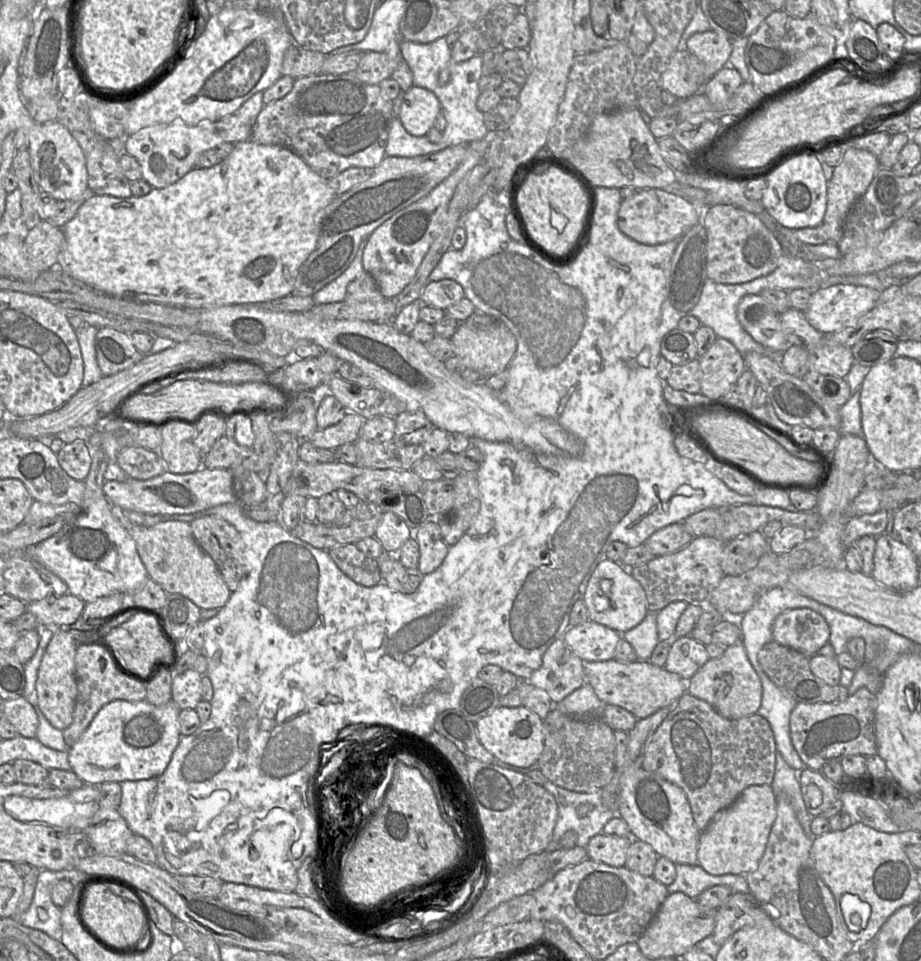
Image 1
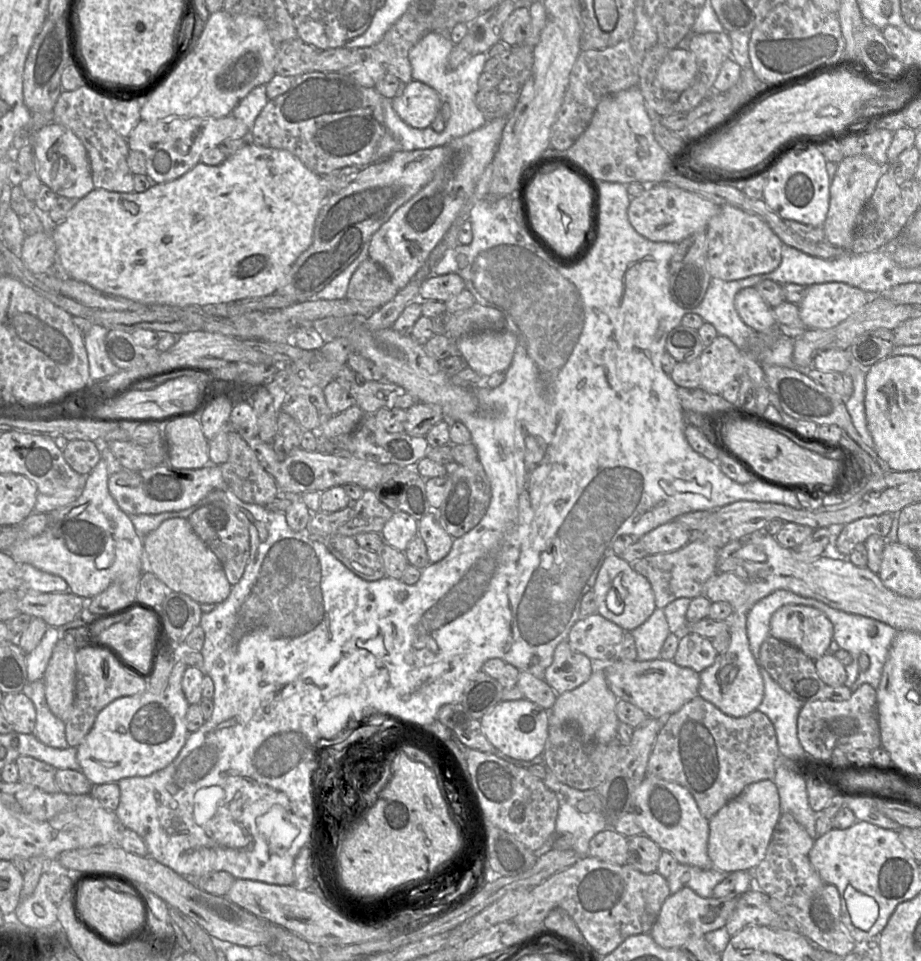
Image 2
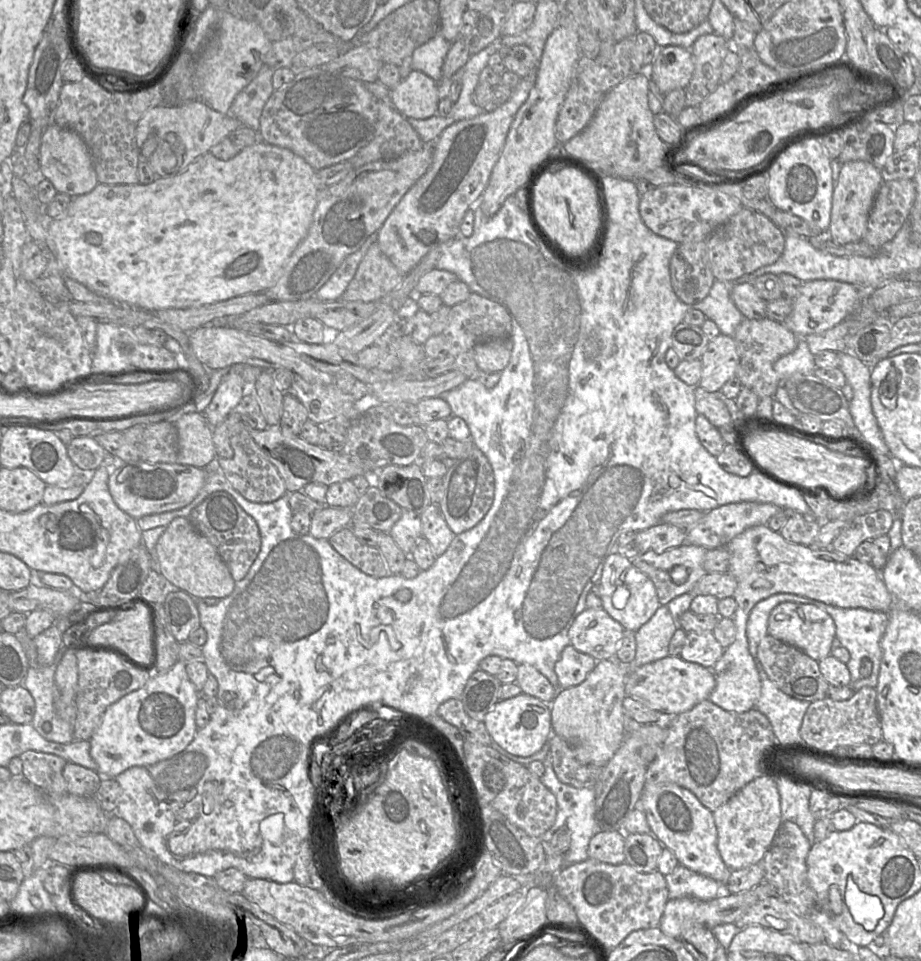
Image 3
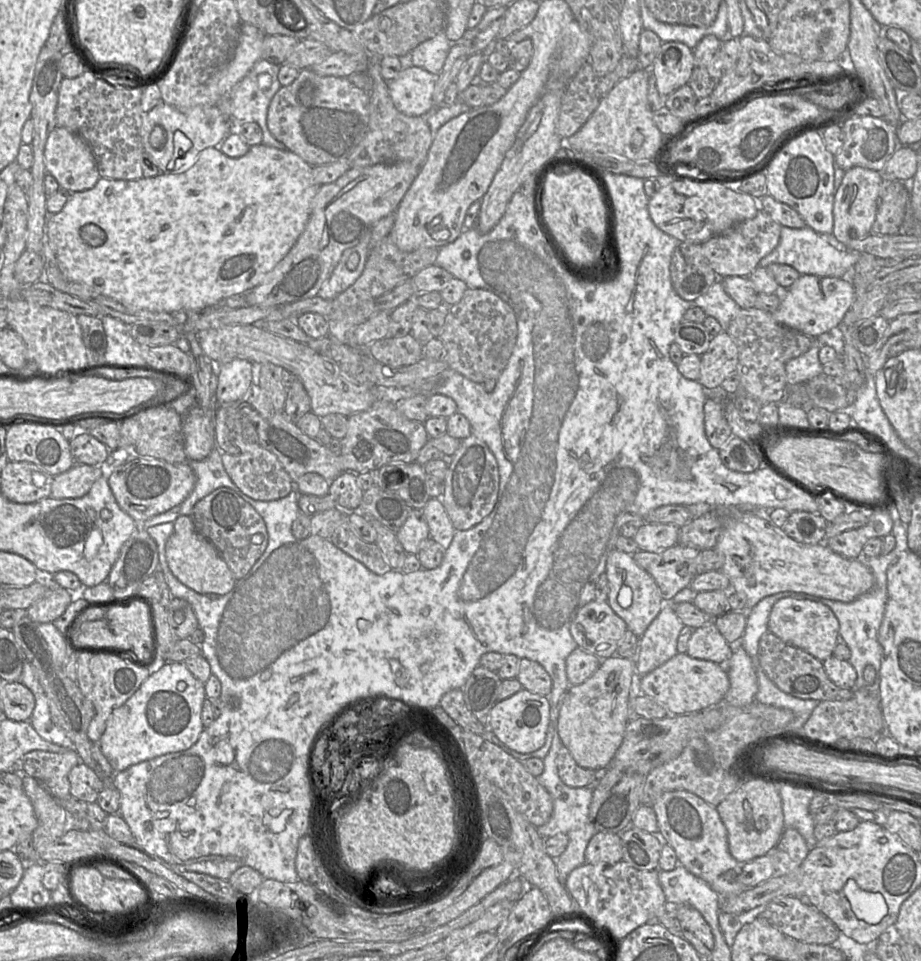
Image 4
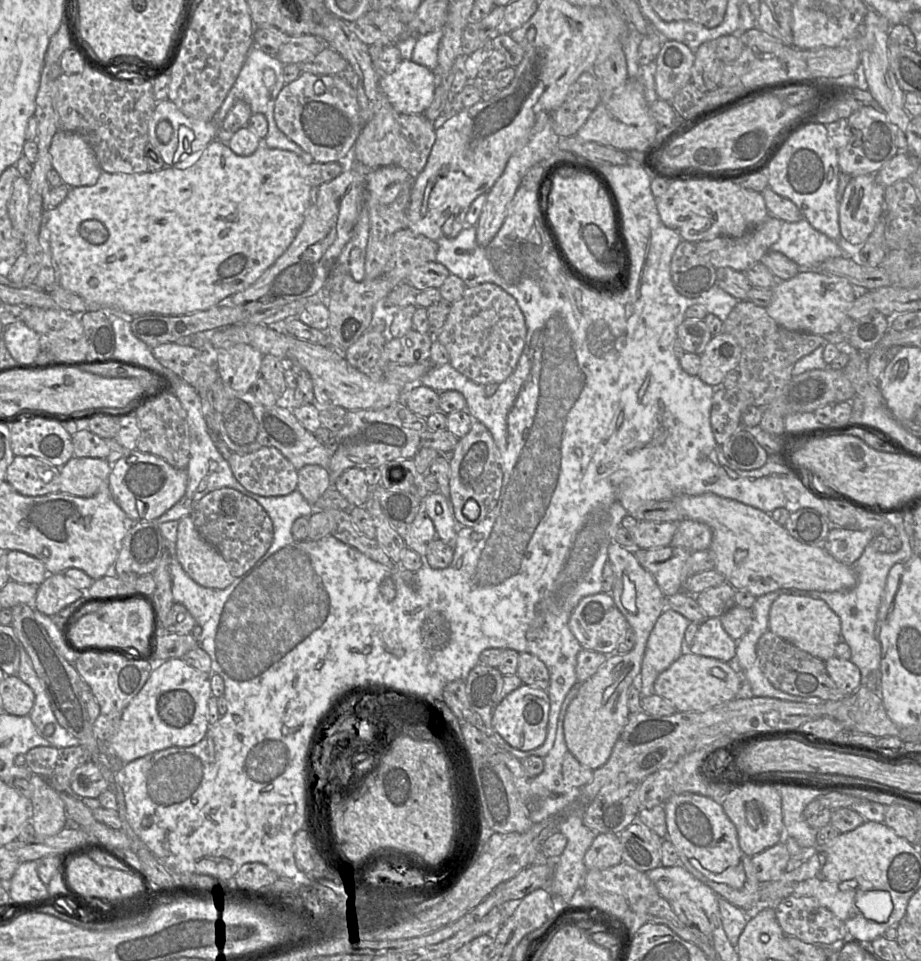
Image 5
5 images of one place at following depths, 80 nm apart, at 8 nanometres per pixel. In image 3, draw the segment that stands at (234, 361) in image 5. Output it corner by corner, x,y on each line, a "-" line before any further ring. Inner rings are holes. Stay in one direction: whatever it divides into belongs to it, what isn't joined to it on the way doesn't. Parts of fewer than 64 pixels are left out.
227,372
203,414
213,428
220,424
234,410
243,397
245,380
236,372

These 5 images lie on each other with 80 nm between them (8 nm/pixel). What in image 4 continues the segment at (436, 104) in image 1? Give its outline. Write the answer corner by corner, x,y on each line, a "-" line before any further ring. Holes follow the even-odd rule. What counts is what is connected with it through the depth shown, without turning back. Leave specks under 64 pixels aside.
411,66
387,81
389,95
397,110
408,116
428,115
434,109
436,77
423,68

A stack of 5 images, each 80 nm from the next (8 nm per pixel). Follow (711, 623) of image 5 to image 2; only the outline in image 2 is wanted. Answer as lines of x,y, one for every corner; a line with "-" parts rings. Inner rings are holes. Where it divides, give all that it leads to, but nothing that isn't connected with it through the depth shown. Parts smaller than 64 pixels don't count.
685,631
681,633
673,662
700,673
715,662
717,655
710,639

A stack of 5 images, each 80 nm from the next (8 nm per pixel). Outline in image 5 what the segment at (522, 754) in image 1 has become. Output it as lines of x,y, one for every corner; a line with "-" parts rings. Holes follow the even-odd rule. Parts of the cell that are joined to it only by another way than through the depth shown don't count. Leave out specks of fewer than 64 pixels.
522,683
509,693
496,707
492,717
492,728
512,747
529,751
540,747
547,736
550,699
547,690

